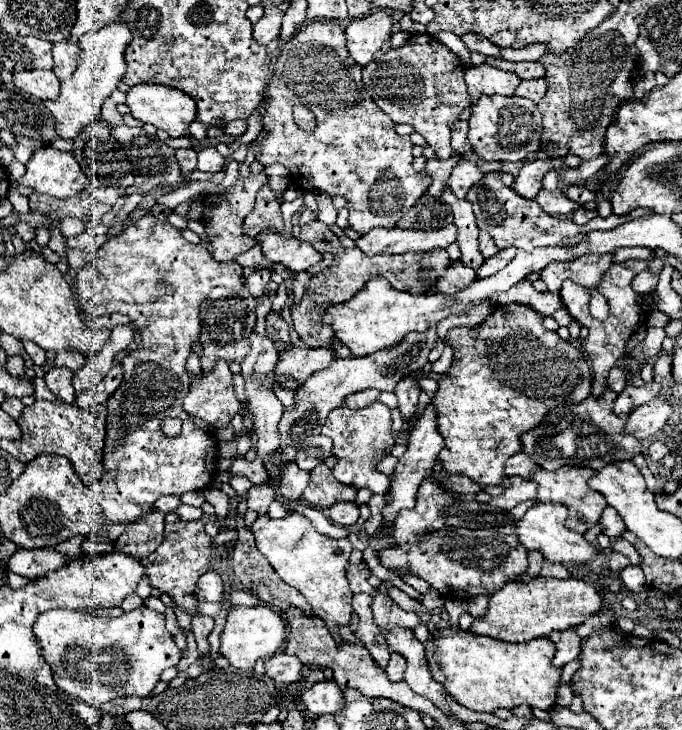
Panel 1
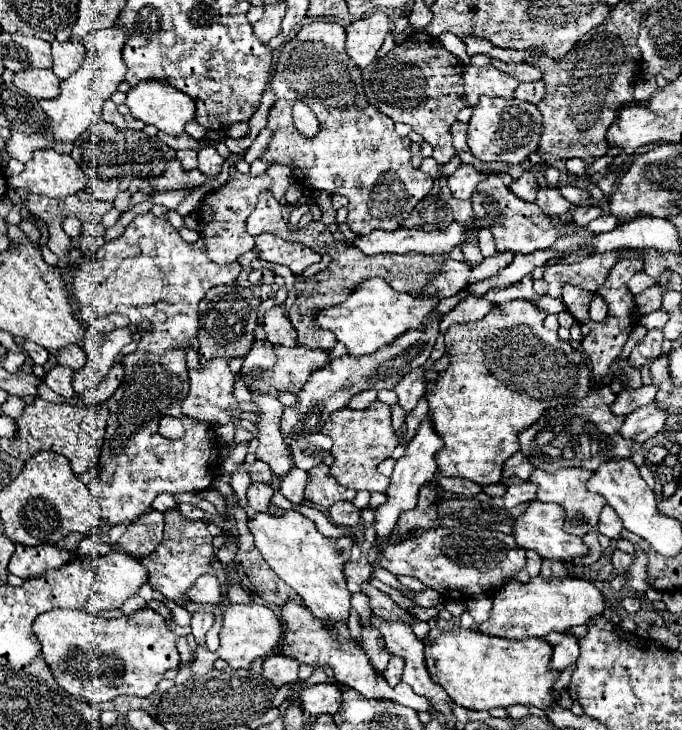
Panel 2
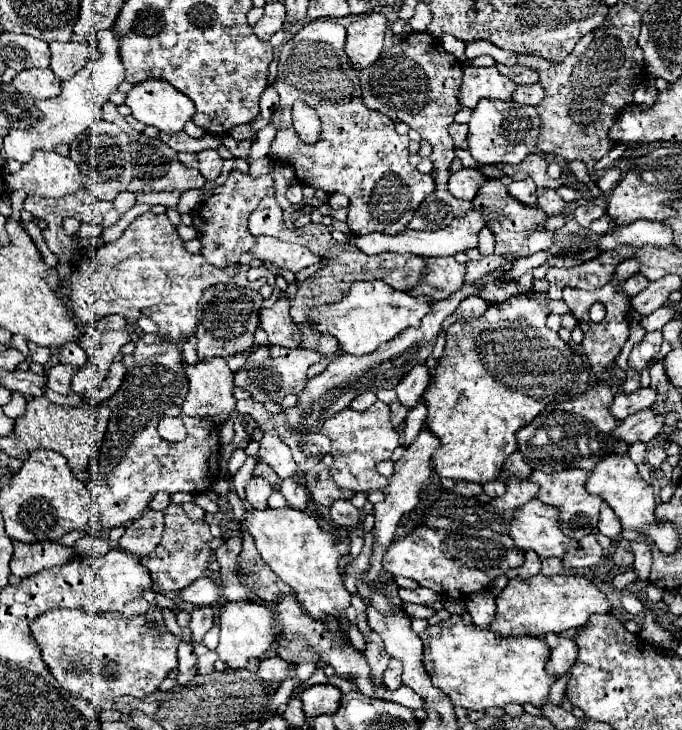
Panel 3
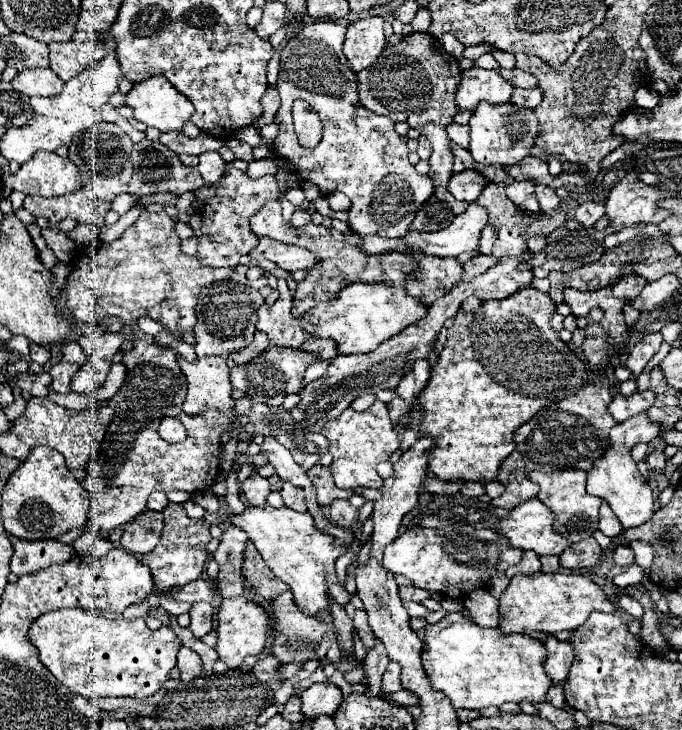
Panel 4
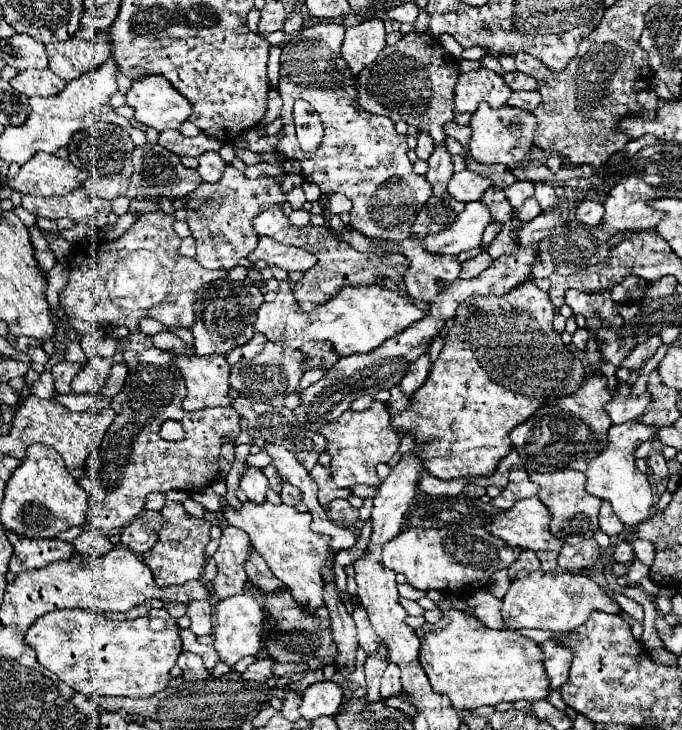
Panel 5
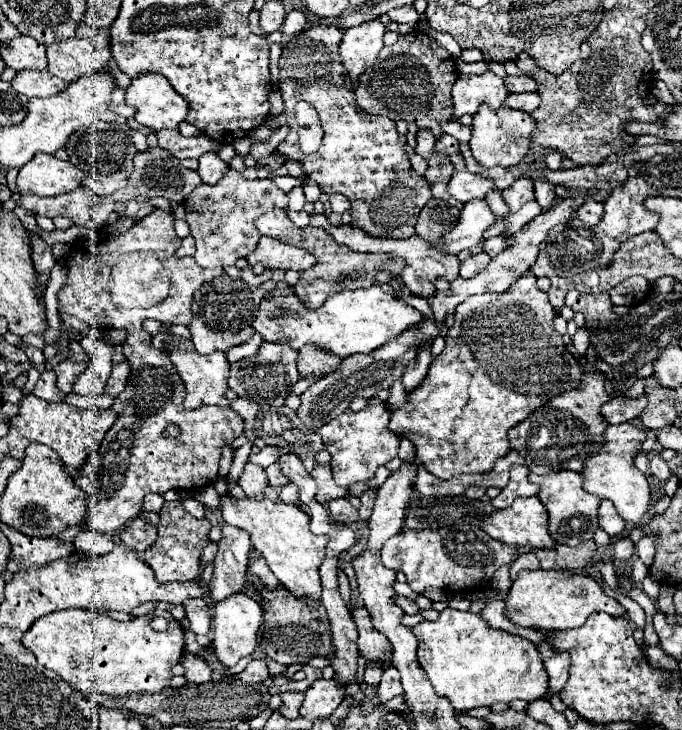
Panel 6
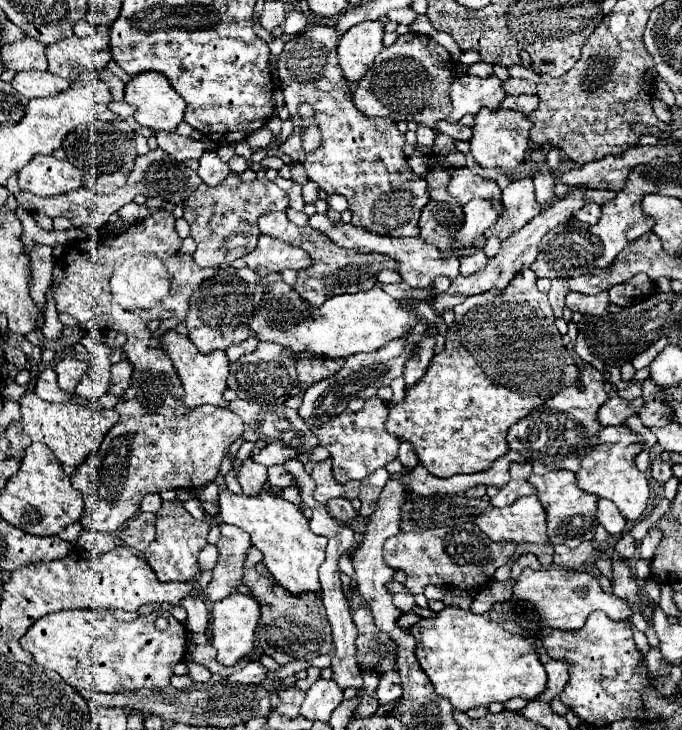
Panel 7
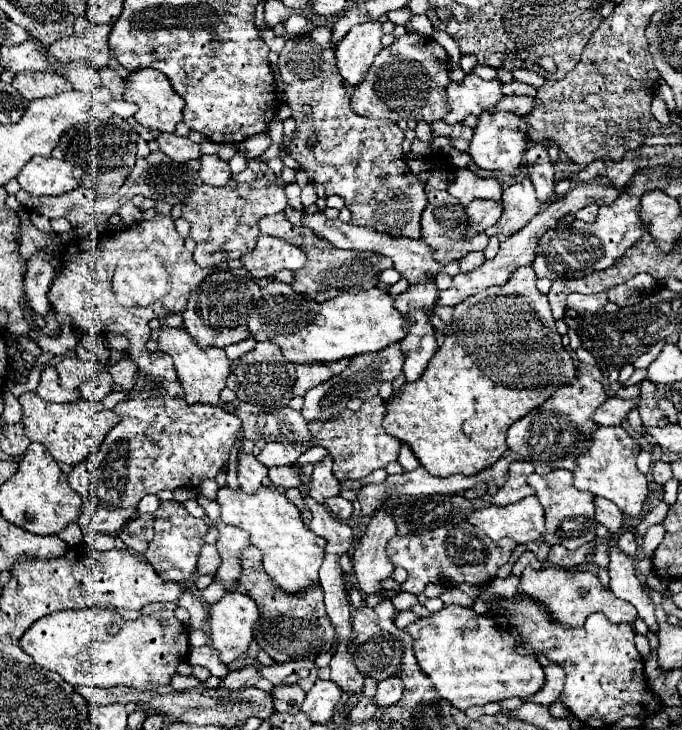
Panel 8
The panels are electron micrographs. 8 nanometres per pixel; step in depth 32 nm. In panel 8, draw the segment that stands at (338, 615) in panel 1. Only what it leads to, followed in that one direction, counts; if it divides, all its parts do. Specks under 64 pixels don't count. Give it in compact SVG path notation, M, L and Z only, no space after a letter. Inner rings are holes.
M226 484L218 488L216 502L222 506L224 524L238 526L250 534L250 544L262 552L262 566L274 586L286 592L298 592L310 584L318 584L318 568L322 560L318 556L308 558L308 552L324 552L324 540L304 526L300 510L286 500L284 492L276 490L276 486L262 486L256 492L246 494L244 490L234 490Z

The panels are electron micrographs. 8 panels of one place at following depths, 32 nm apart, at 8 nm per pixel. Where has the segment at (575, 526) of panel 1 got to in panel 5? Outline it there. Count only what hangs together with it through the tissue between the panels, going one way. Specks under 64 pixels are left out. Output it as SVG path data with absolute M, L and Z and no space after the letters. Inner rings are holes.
M558 470L552 474L530 472L530 480L540 486L538 498L544 502L544 506L552 514L550 532L556 538L574 546L574 544L594 536L594 532L598 530L598 508L600 508L602 500L584 490L584 482L586 482L584 472L576 472L576 470Z

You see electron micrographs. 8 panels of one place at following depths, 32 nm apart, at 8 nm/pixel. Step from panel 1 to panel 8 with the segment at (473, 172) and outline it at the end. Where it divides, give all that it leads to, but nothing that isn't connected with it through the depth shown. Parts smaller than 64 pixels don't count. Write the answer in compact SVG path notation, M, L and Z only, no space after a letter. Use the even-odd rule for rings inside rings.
M456 170L456 182L448 186L448 192L464 206L476 198L502 198L502 186L496 178L478 178L470 170Z

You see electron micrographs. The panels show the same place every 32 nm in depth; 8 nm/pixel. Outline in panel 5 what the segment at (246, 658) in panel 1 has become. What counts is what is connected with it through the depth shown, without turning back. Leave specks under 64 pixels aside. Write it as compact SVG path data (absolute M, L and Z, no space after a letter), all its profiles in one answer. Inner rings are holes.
M236 594L226 600L220 600L214 610L214 648L220 660L234 668L234 664L244 656L254 656L262 646L262 626L264 624L264 610L262 606L246 594Z

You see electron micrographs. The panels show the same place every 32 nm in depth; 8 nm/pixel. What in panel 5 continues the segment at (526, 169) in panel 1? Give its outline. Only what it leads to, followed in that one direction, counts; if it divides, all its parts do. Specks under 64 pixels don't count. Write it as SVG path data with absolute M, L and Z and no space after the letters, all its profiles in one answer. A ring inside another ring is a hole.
M516 180L512 186L504 188L504 192L506 192L506 200L510 202L510 206L514 210L512 220L514 220L516 230L520 228L520 224L530 222L532 218L536 218L542 212L542 208L538 206L538 202L534 198L534 184L532 182Z

